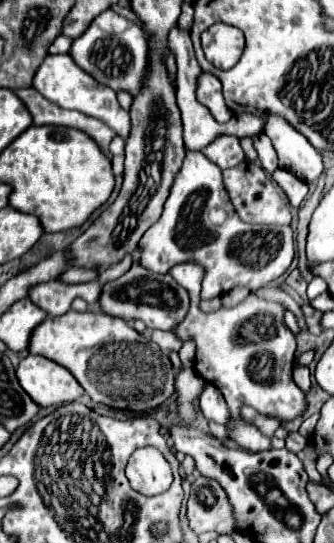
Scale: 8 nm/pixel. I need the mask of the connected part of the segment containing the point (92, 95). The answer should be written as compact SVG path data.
M68 53L62 55L46 55L42 65L38 67L36 75L34 75L34 83L32 87L36 91L40 91L48 101L56 103L62 109L72 109L72 111L80 111L88 117L96 117L102 123L106 123L116 135L120 135L122 139L126 139L128 131L130 131L130 115L118 105L116 107L116 93L108 87L102 87L98 81L94 81L90 75L86 75Z

